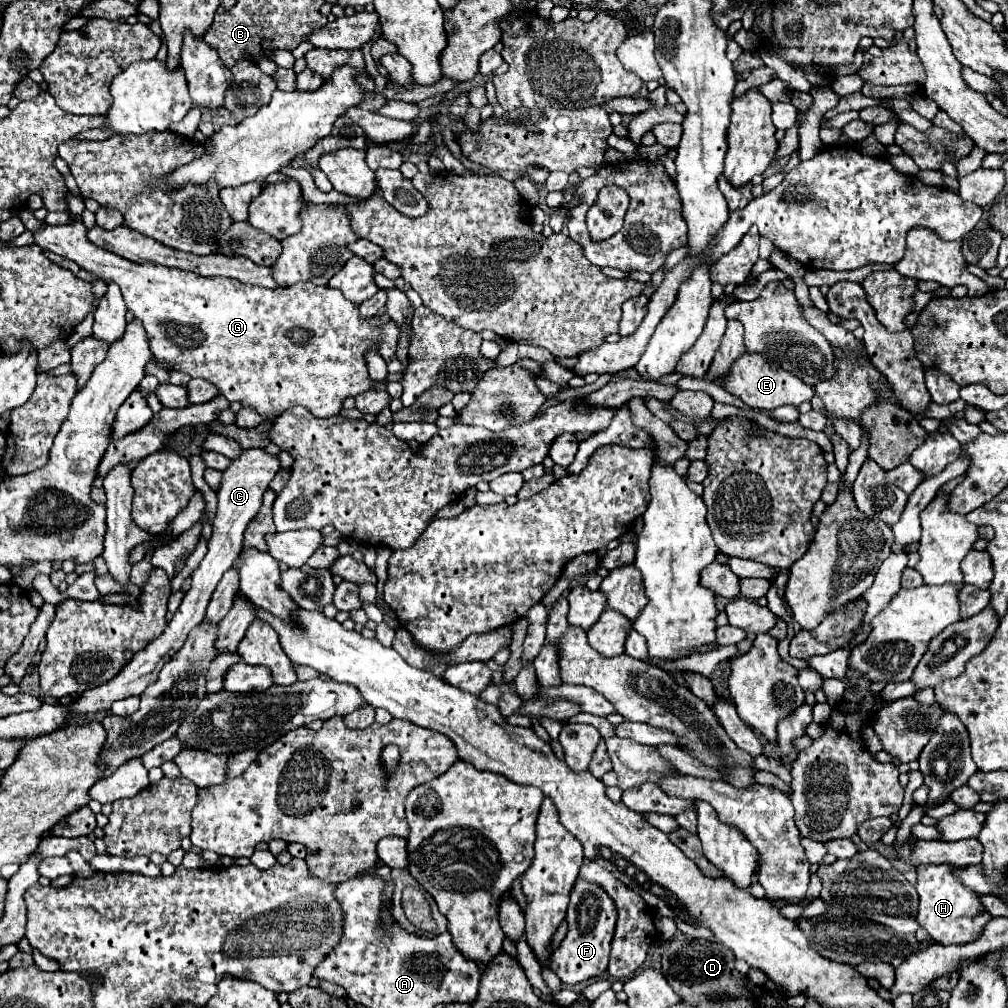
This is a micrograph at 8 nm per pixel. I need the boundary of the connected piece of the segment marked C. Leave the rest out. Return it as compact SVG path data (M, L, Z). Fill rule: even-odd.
M245 449L237 459L231 459L229 467L223 471L223 479L221 479L221 485L219 485L219 491L217 491L219 505L217 505L217 515L213 519L211 539L207 543L207 554L205 559L201 561L201 565L195 569L195 573L191 575L191 587L185 593L177 613L167 623L165 631L157 639L153 639L145 649L137 651L133 655L133 659L121 669L121 673L117 677L113 677L109 683L103 683L99 687L85 691L81 697L75 699L75 705L71 707L71 711L95 713L95 711L101 711L101 709L109 709L113 701L125 699L125 697L131 697L131 695L141 695L141 691L145 691L145 687L149 683L157 681L161 667L169 659L173 659L173 655L183 647L189 631L203 621L205 603L209 603L209 595L213 595L217 583L221 581L221 575L237 559L237 551L241 551L241 547L243 547L245 527L257 515L257 511L261 507L263 493L267 491L269 481L275 477L279 467L281 467L279 459L275 455L269 455L265 449Z

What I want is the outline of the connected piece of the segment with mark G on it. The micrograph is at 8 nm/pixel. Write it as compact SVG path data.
M73 215L73 221L67 225L47 225L33 235L35 245L75 261L81 269L85 269L95 279L105 281L107 285L119 285L127 309L143 323L151 353L157 361L165 361L175 371L183 371L191 377L213 383L231 403L239 401L245 407L253 407L267 421L275 421L283 411L295 405L305 407L315 417L333 417L341 411L347 397L355 397L361 391L369 391L387 382L387 379L375 382L369 377L363 353L375 343L373 329L381 329L389 317L381 315L373 319L361 319L357 305L349 303L337 289L319 287L311 281L283 289L265 289L227 277L201 277L193 271L129 263L125 257L117 257L101 247L95 247L87 239L85 225L79 215Z

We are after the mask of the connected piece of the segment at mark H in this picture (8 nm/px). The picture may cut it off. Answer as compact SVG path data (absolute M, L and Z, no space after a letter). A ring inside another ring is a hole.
M925 865L917 867L917 893L919 893L919 925L933 937L935 943L941 945L963 945L977 941L981 937L983 927L991 919L991 915L981 905L979 897L969 891L955 875L951 873L953 865Z

